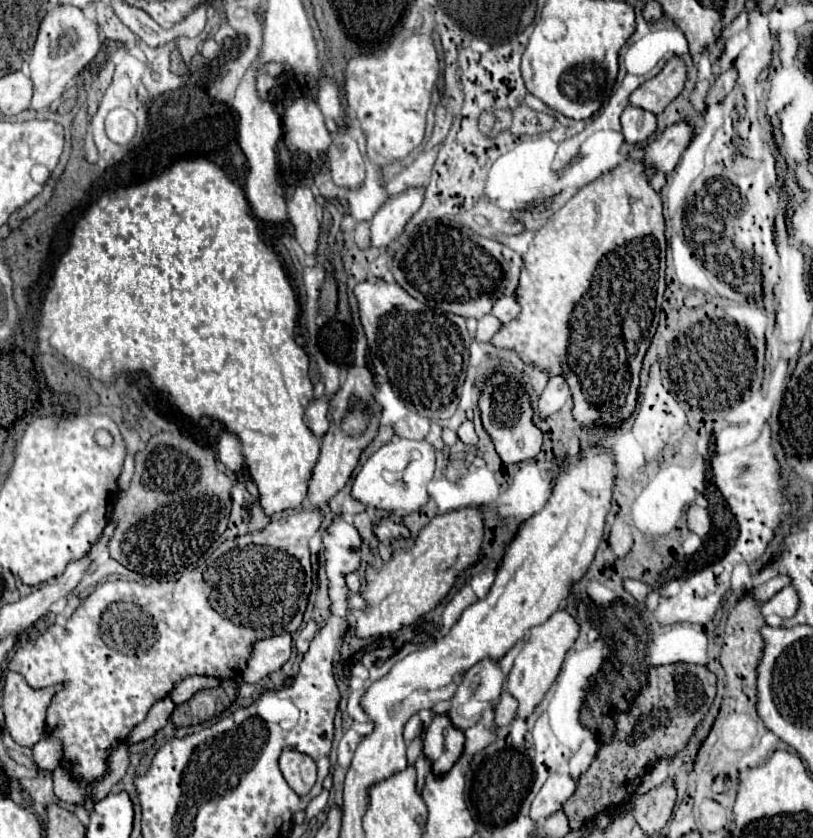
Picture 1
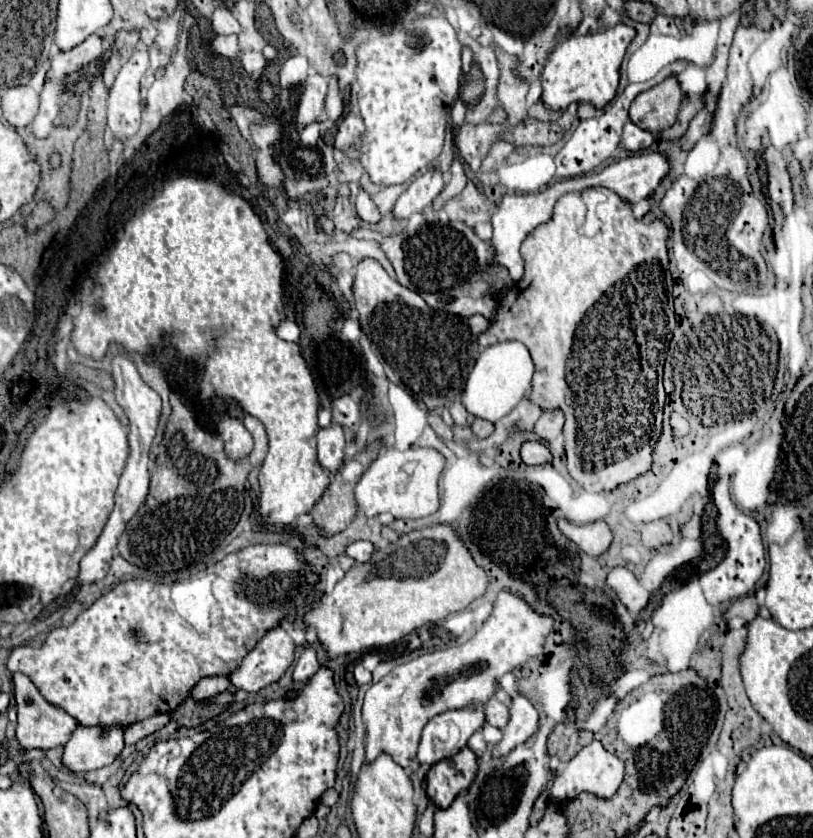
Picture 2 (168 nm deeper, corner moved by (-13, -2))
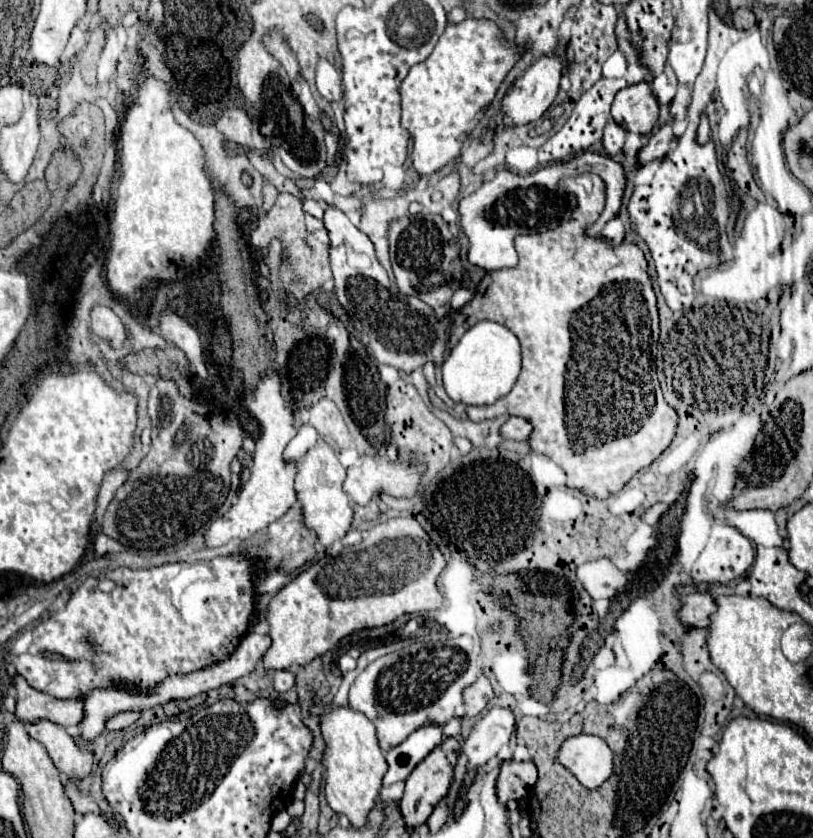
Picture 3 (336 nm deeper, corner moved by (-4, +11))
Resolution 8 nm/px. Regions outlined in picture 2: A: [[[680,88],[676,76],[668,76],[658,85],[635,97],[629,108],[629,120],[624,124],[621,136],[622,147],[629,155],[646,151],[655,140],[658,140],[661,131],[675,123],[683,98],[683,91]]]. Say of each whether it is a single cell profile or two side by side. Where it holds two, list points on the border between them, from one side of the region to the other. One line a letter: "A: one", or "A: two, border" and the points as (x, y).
A: two, border (629, 120), (643, 128), (657, 136)

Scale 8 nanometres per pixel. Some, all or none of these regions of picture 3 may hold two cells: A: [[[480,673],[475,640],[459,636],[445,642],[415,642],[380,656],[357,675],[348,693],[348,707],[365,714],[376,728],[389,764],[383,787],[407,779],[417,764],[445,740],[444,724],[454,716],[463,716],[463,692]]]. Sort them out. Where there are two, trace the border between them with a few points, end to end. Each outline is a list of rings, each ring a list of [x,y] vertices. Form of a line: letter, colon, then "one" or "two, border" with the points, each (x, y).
A: two, border (443, 725), (435, 721), (429, 721), (417, 727), (400, 743), (385, 753)

